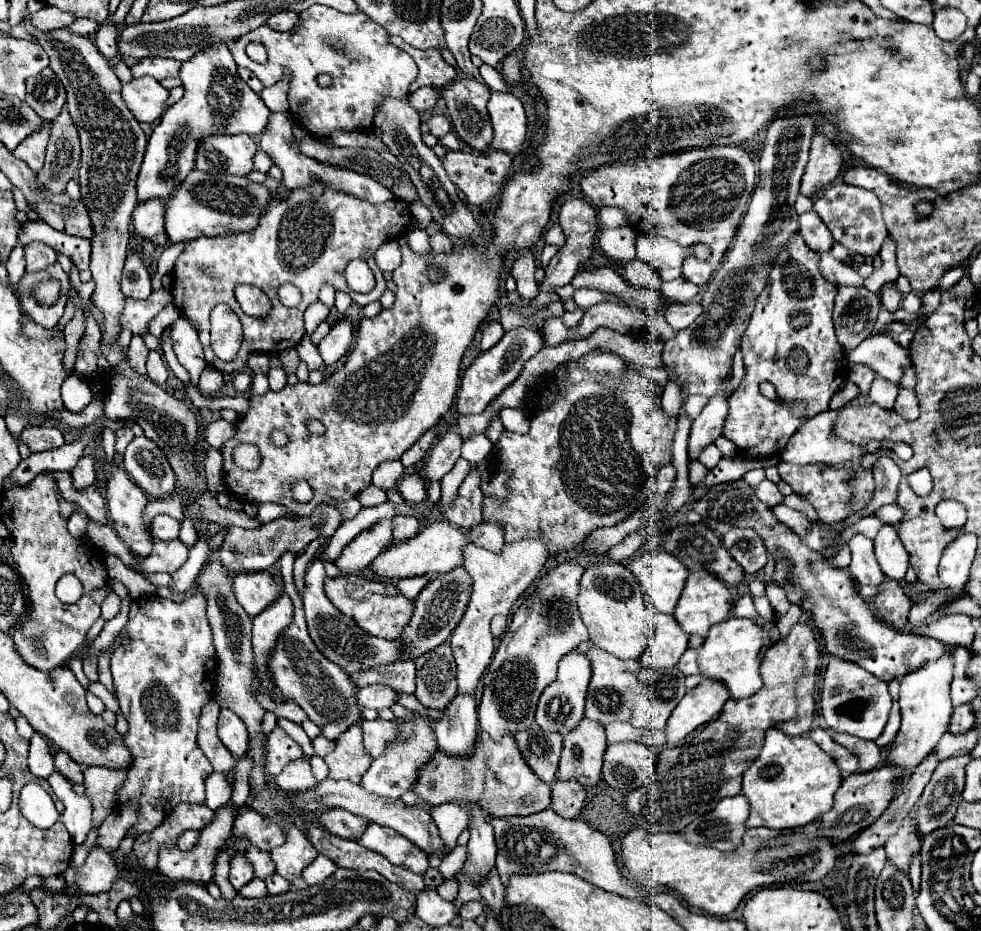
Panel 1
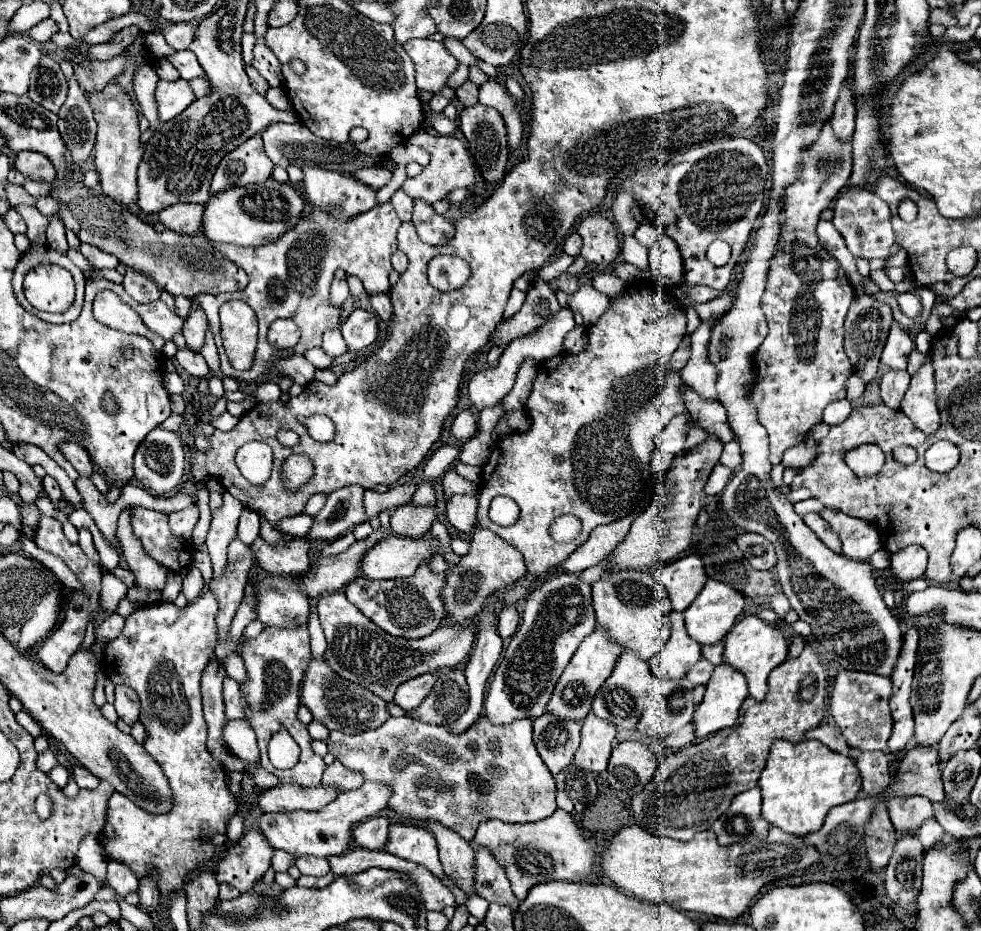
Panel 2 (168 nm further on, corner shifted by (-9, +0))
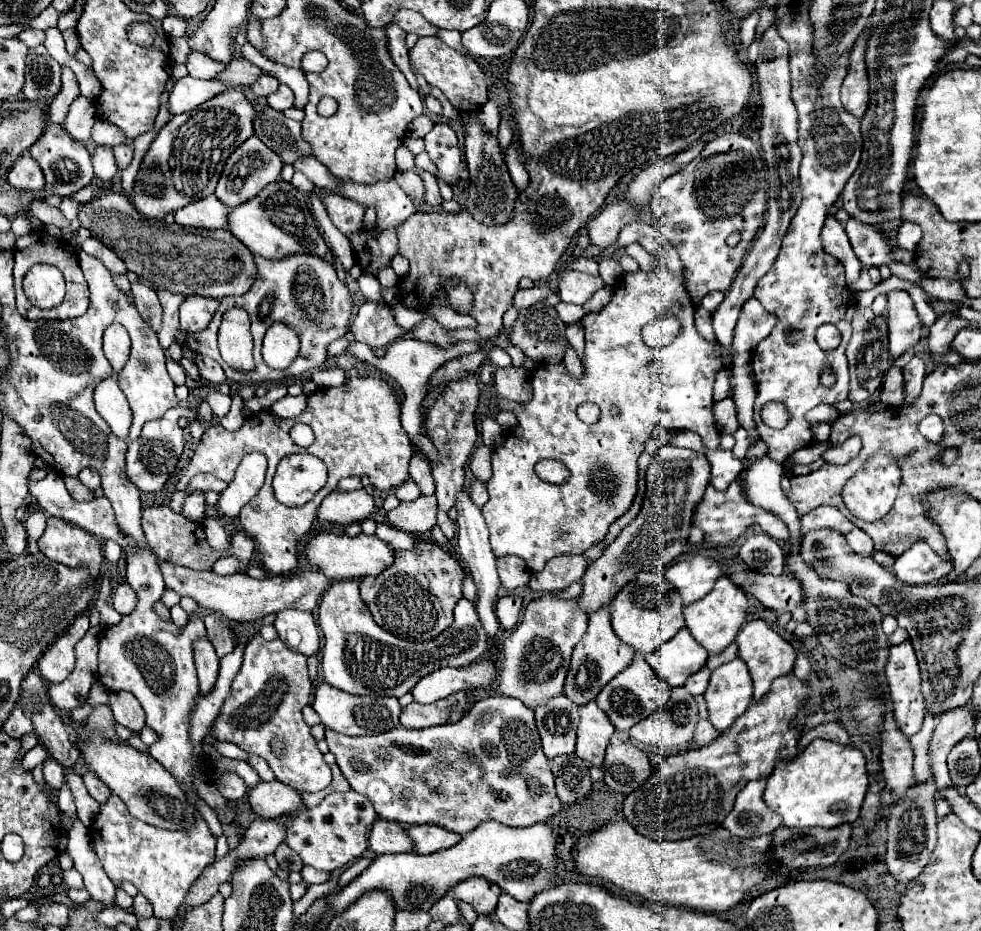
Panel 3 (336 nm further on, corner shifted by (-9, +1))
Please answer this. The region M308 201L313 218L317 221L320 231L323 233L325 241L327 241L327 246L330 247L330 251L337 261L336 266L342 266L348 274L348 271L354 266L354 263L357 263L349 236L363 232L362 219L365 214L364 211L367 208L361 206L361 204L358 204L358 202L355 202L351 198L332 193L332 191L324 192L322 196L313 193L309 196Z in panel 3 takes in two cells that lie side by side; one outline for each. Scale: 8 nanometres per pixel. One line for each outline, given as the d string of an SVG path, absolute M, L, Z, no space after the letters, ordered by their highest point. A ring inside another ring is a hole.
M332 191L322 194L323 204L332 222L344 236L352 236L363 232L364 211L367 209L355 200Z
M311 194L308 201L313 218L317 221L320 231L323 233L325 241L327 241L327 246L330 247L330 251L337 261L336 266L342 266L348 274L348 271L354 266L354 263L357 263L349 237L344 236L344 234L334 226L328 211L324 207L320 194Z

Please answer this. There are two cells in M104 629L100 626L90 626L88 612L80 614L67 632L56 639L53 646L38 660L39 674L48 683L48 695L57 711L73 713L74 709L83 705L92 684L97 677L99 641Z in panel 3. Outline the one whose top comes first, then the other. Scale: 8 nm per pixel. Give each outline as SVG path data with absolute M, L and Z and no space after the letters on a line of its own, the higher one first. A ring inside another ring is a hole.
M88 612L80 614L67 632L56 639L38 660L39 674L48 685L59 684L72 673L76 662L75 646L90 628Z
M98 625L88 629L85 636L75 646L76 662L72 673L63 682L48 685L48 695L58 712L64 710L73 713L74 709L83 705L82 698L86 699L90 693L91 686L97 677L99 641L103 631L103 627Z

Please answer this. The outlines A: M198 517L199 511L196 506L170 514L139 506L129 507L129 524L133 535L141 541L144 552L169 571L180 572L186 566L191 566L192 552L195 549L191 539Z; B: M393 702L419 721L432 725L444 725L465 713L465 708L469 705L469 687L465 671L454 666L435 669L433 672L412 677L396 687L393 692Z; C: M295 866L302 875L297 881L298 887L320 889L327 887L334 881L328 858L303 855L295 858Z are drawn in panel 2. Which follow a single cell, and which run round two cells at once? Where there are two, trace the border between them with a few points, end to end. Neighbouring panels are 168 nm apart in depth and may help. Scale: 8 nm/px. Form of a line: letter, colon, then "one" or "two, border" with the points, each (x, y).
A: two, border (169, 514), (168, 528), (170, 531), (177, 537), (190, 543)
B: two, border (432, 673), (435, 675), (435, 680), (430, 691), (410, 713)
C: two, border (331, 870), (322, 875), (302, 875)

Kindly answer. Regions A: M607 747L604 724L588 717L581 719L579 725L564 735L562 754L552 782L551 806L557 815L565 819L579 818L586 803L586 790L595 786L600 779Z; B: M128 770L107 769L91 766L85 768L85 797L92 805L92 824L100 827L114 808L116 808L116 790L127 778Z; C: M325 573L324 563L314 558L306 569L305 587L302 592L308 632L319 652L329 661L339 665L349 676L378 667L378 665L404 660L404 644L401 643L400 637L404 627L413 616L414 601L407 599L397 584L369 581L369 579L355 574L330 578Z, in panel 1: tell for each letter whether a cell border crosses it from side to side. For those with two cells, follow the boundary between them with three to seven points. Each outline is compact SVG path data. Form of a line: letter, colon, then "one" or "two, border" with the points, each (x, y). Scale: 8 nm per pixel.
A: two, border (556, 778), (577, 780), (586, 789)
B: one
C: two, border (326, 576), (323, 581), (324, 593), (342, 612), (374, 636), (399, 640)

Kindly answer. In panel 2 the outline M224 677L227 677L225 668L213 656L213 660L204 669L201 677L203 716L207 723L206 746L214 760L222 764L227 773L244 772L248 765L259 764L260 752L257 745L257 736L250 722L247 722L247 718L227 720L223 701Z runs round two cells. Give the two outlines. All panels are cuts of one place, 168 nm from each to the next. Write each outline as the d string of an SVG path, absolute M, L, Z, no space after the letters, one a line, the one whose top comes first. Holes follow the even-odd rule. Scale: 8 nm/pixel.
M213 656L201 677L203 716L207 723L206 746L217 763L224 766L227 773L244 772L248 764L226 748L223 732L227 718L223 701L223 679L227 673L222 664Z
M247 718L227 720L223 738L226 748L248 765L258 765L260 752L257 736Z

